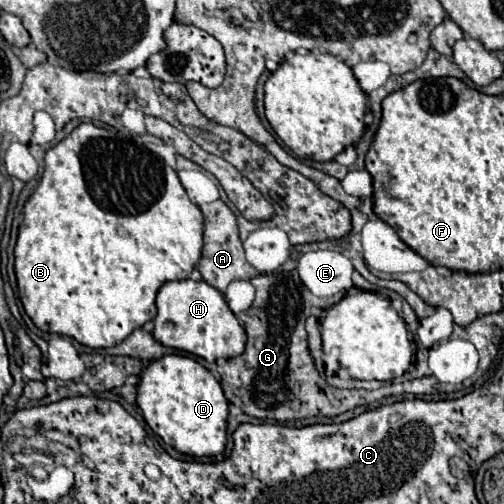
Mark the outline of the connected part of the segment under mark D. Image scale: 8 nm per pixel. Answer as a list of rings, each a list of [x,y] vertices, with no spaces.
[[[166,354],[154,360],[138,382],[136,398],[146,424],[172,448],[188,456],[216,456],[226,446],[228,400],[220,382],[194,358]]]

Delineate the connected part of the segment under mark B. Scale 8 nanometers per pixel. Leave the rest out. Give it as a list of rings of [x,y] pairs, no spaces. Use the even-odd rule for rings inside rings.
[[[84,122],[78,128],[74,128],[72,134],[68,134],[64,140],[60,140],[56,146],[52,146],[46,152],[46,168],[40,178],[40,184],[36,192],[28,198],[24,204],[24,222],[18,232],[18,242],[14,248],[16,256],[16,280],[18,280],[18,296],[24,304],[26,314],[32,318],[32,322],[46,332],[46,328],[54,334],[70,336],[80,344],[86,344],[90,348],[110,348],[120,344],[126,336],[130,336],[136,328],[142,328],[144,322],[154,320],[156,316],[156,292],[158,288],[168,280],[184,280],[190,278],[190,272],[194,270],[196,262],[200,260],[202,250],[202,232],[204,232],[204,216],[200,208],[188,198],[184,186],[180,184],[180,178],[174,168],[168,168],[164,160],[144,146],[134,144],[132,140],[124,138],[116,128],[104,126],[98,128],[92,122]]]

